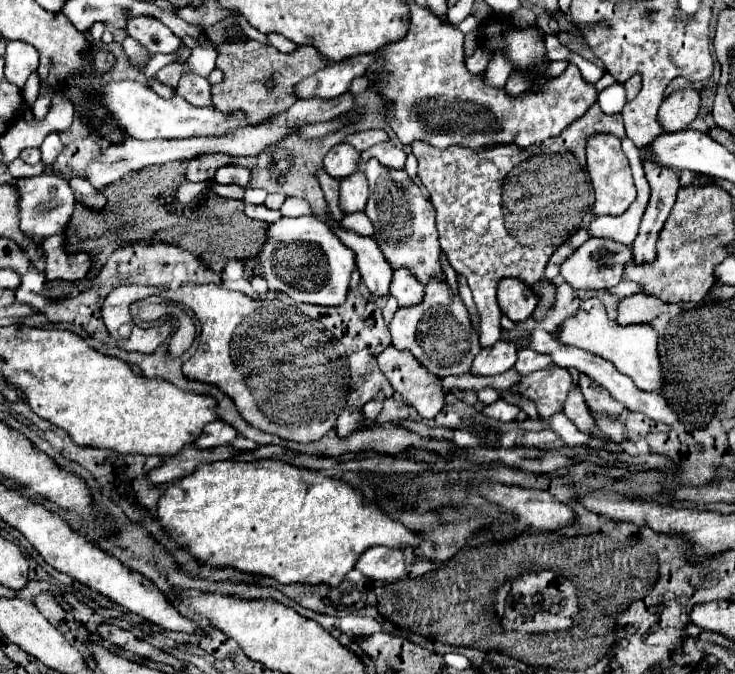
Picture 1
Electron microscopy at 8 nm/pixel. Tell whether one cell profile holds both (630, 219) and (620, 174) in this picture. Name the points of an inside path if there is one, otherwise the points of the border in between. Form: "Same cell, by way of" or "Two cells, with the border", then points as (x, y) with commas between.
Two cells, with the border (594, 216), (621, 215), (636, 200), (637, 189), (635, 188), (630, 163), (621, 148), (621, 139)

